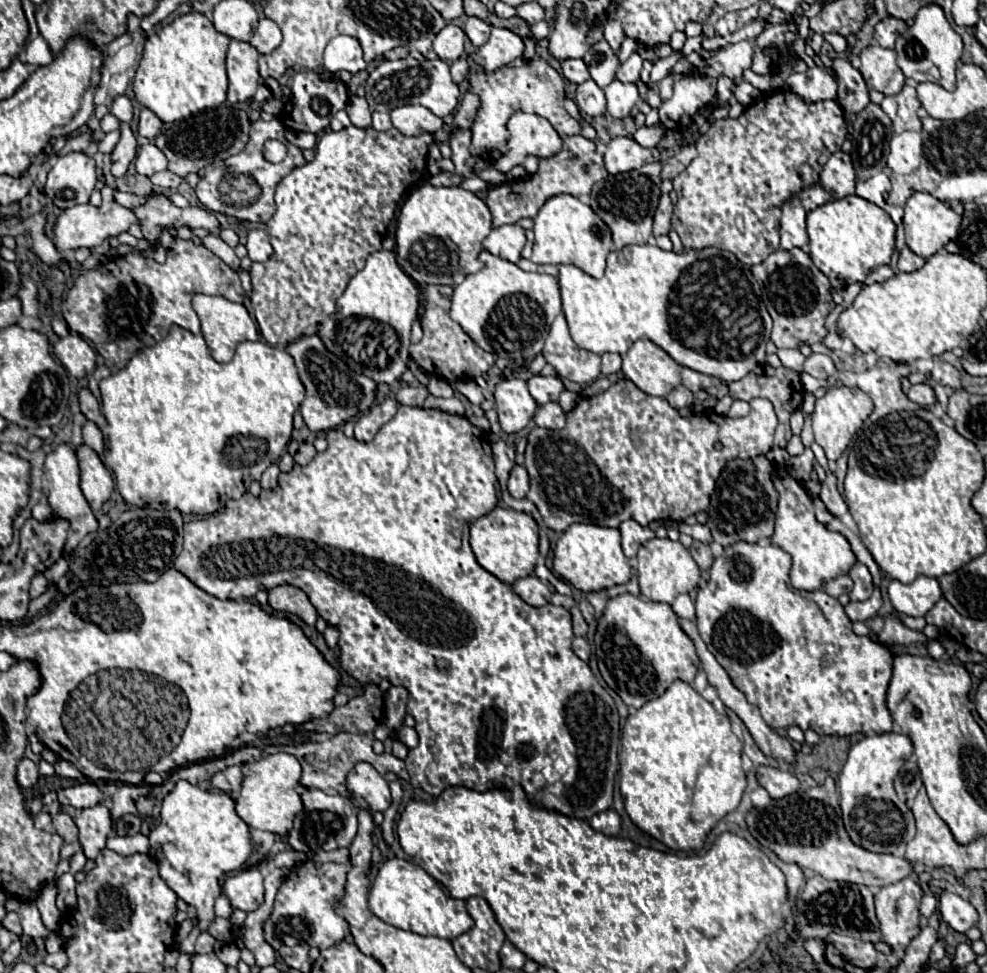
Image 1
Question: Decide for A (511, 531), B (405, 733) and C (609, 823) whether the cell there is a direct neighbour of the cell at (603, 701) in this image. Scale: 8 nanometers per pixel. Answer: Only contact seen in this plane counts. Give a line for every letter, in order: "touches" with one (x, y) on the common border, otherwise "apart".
A: touches (491, 573)
B: touches (417, 736)
C: touches (599, 811)

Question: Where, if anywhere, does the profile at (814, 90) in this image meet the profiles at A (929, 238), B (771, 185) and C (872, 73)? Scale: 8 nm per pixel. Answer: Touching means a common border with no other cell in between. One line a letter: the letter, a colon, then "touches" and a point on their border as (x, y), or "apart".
A: apart
B: touches (806, 102)
C: apart

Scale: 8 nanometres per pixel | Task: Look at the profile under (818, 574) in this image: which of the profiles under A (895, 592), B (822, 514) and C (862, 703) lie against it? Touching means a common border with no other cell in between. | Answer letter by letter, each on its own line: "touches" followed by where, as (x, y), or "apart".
A: apart
B: touches (814, 514)
C: touches (790, 570)

